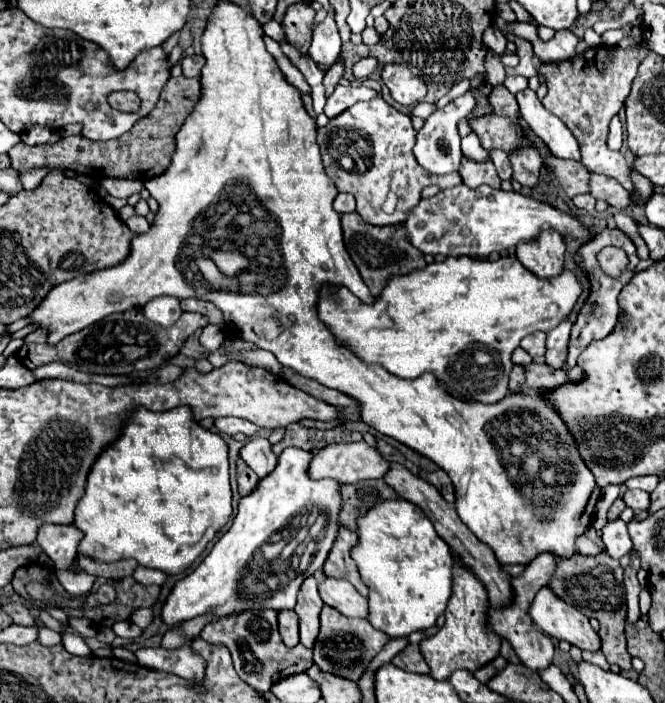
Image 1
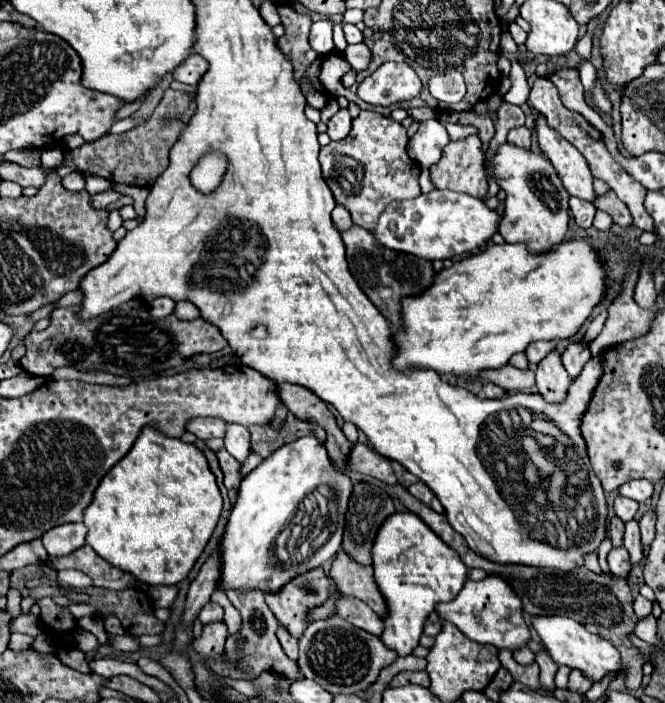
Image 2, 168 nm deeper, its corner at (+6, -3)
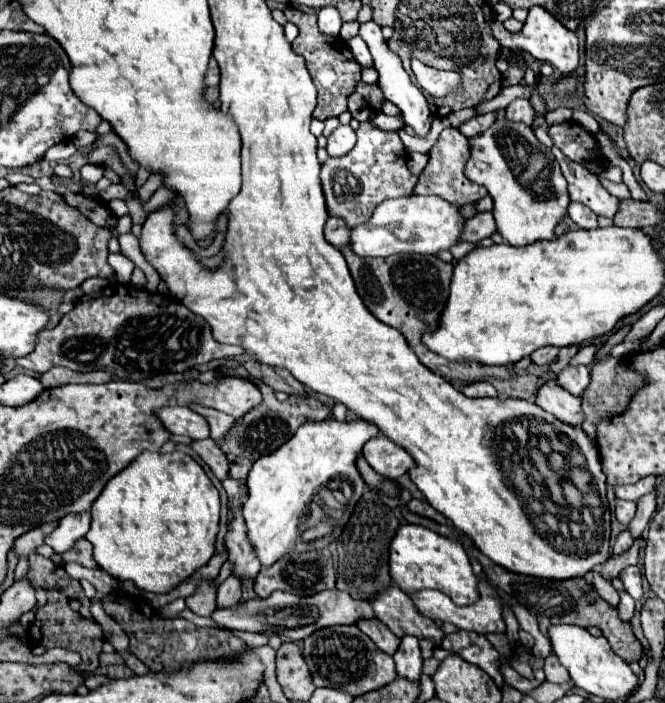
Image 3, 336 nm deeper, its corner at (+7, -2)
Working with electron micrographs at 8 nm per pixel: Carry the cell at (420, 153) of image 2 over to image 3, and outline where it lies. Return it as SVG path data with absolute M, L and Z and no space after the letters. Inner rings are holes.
M375 21L361 23L359 27L359 37L367 43L367 47L369 47L371 55L373 55L375 69L377 69L377 73L379 73L379 83L377 83L377 85L379 85L379 89L381 89L383 97L385 97L387 101L393 101L393 103L399 107L399 111L403 113L405 125L413 127L413 129L415 129L415 133L417 133L419 137L427 135L427 131L429 131L429 127L431 127L431 121L433 121L433 115L431 115L429 105L427 105L427 99L423 97L421 89L419 89L419 87L415 87L415 85L411 83L411 79L409 79L407 71L403 69L401 57L399 57L399 55L395 55L395 53L387 47L387 41L385 41L385 37L383 37L381 27L379 27Z

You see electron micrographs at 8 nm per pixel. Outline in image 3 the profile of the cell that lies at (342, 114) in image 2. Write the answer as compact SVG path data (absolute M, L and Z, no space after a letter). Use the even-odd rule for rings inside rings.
M339 125L339 129L333 131L327 143L327 153L329 157L343 157L355 147L355 131L349 125Z

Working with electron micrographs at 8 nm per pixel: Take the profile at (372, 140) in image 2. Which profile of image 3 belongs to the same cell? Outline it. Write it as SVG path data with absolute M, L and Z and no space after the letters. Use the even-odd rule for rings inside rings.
M363 121L357 129L357 145L345 157L329 157L321 167L321 187L325 195L327 213L341 217L349 229L365 221L373 209L393 197L405 197L413 193L417 177L407 169L407 153L397 131L381 131L369 121Z

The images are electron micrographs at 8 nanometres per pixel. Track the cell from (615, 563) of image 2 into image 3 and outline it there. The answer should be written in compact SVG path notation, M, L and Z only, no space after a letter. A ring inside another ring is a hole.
M631 565L627 569L621 571L619 577L627 589L627 593L635 599L635 601L643 601L643 577L641 577L641 569L637 565Z

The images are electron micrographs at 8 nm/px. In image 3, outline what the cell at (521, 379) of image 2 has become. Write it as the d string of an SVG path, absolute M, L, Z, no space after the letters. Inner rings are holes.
M341 249L351 277L355 281L357 293L363 299L365 307L385 325L397 329L403 333L407 339L409 347L415 351L419 361L431 369L433 373L445 377L447 381L451 379L463 379L463 381L481 381L485 377L509 377L511 371L507 367L493 367L493 365L483 365L477 361L467 361L467 359L457 359L449 361L443 359L441 355L429 351L421 337L427 331L435 331L441 319L441 313L445 309L445 303L449 299L449 283L453 277L453 265L441 261L437 255L419 255L419 253L405 253L405 255L393 255L385 259L361 259L353 257L349 249Z

